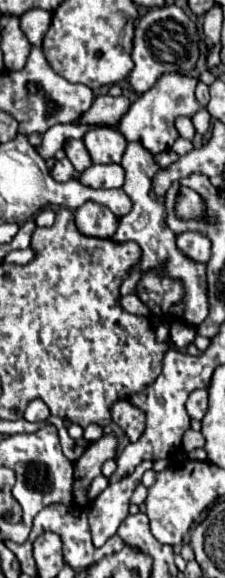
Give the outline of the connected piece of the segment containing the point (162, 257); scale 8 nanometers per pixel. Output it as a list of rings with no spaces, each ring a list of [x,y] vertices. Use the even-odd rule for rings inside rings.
[[[129,143],[127,151],[123,155],[121,161],[123,169],[125,169],[125,185],[123,191],[131,197],[133,201],[133,209],[129,215],[121,217],[119,221],[119,229],[115,233],[115,237],[111,237],[111,241],[115,243],[129,243],[135,241],[141,247],[141,259],[139,263],[129,271],[129,275],[125,277],[125,281],[121,283],[121,295],[133,293],[135,283],[139,281],[139,271],[147,271],[151,267],[157,267],[159,271],[167,271],[171,277],[181,279],[185,285],[185,299],[181,301],[181,305],[173,307],[171,313],[181,317],[183,321],[187,321],[189,325],[201,325],[209,313],[209,301],[207,301],[207,265],[201,261],[191,261],[177,245],[175,245],[175,233],[169,229],[167,225],[167,209],[165,209],[165,197],[155,197],[155,193],[151,193],[151,177],[155,177],[155,173],[163,171],[163,167],[157,165],[155,155],[147,153],[147,149],[143,149],[143,145],[139,143]]]

